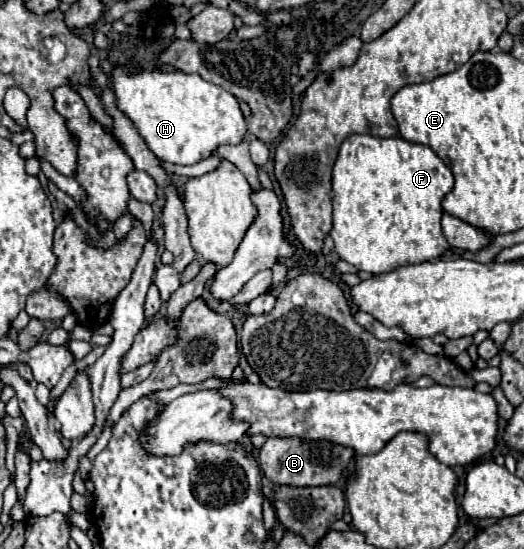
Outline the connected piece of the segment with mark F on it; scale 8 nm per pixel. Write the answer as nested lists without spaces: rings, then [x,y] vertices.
[[[349,135],[333,167],[333,229],[335,251],[359,271],[385,273],[399,265],[431,261],[449,249],[441,231],[441,201],[453,189],[451,169],[427,145],[409,143],[401,137],[381,139],[373,135]]]

